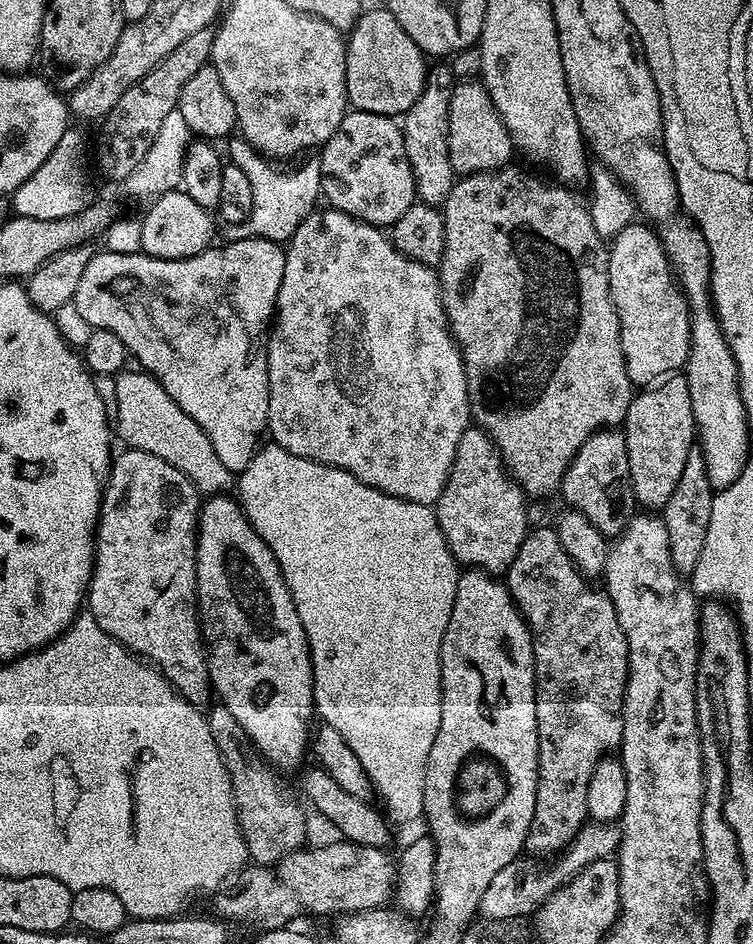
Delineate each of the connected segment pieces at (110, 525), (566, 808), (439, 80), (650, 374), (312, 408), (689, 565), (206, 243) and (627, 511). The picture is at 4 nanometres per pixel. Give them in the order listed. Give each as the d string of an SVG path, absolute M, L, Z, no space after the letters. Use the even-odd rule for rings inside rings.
M128 448L124 453L117 455L112 461L112 467L108 469L108 483L104 485L104 497L100 503L100 521L96 523L96 555L92 557L92 577L88 583L86 593L86 608L92 617L110 634L117 642L123 644L130 652L139 654L145 661L151 662L181 692L186 699L197 706L209 703L210 681L208 678L208 657L206 645L200 626L198 615L198 601L196 599L196 530L200 523L200 506L202 496L199 496L197 485L182 470L170 466L170 462L162 462L149 452L143 452L137 448Z
M533 527L525 536L514 562L509 566L506 573L508 592L512 595L524 620L528 623L528 631L532 634L532 649L536 659L536 725L538 726L538 782L536 783L536 801L534 802L534 818L530 822L530 834L526 845L527 851L552 852L559 854L572 843L581 828L589 819L588 807L586 806L586 790L590 790L590 782L594 774L594 768L600 760L609 754L615 753L622 742L622 730L624 729L624 695L628 686L628 643L626 634L618 622L618 614L614 610L614 602L608 597L607 591L595 588L593 581L585 576L575 562L570 558L560 541L560 535L555 527Z
M447 67L434 71L427 77L427 84L417 102L402 116L406 158L410 158L410 170L414 174L419 203L442 206L454 183L450 166L448 127L450 126L450 98L453 77Z
M633 222L611 237L608 249L610 292L636 294L642 310L642 334L622 336L622 354L633 385L651 386L679 373L688 363L692 349L692 313L680 287L672 264L664 253L659 231L647 223ZM652 227L652 228L647 228Z
M313 210L300 223L298 230L294 230L291 240L286 244L286 270L282 270L282 286L278 286L276 311L268 333L267 431L270 436L272 432L271 439L280 447L290 450L290 454L346 470L362 482L403 500L435 505L448 481L458 442L462 442L462 434L470 427L472 420L464 354L448 328L440 297L439 275L429 265L419 264L417 260L403 256L392 245L389 233L383 227L356 220L345 212L320 211Z
M693 446L686 458L682 478L678 478L678 486L674 488L674 494L670 494L670 502L666 502L662 509L666 532L670 534L670 558L682 574L691 574L694 566L698 566L698 558L702 558L702 546L706 542L706 530L710 526L713 495L714 489L708 477L704 453L699 447Z
M173 190L157 196L147 205L148 213L140 220L142 242L140 251L145 256L181 260L194 254L202 254L213 243L213 213L194 202L183 190Z
M620 430L595 432L578 450L564 475L562 493L565 505L586 514L606 538L622 535L624 527L632 521L638 505L630 478L630 458L626 450L624 433Z

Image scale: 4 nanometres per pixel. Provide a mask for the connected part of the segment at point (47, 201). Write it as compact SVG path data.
M70 126L64 131L50 158L46 158L46 162L42 162L42 166L38 166L38 170L34 170L34 174L30 174L30 178L12 193L10 208L15 215L53 220L78 214L93 203L88 172L84 169L84 132L76 127L80 126Z

